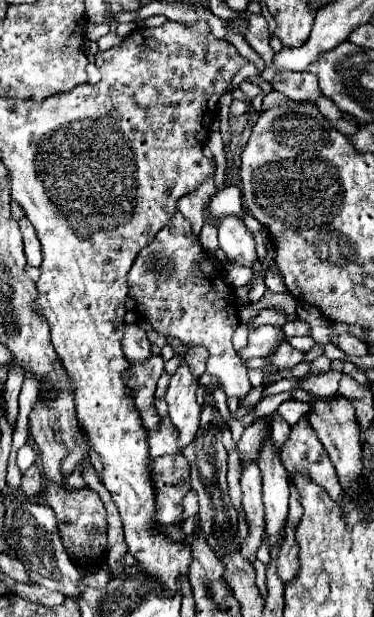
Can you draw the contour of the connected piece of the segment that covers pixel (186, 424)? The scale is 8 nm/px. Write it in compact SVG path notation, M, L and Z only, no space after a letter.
M181 363L177 373L171 377L169 389L165 393L165 401L169 405L169 419L181 433L181 449L193 441L199 429L201 405L197 403L197 389L199 379L193 375L187 363Z

